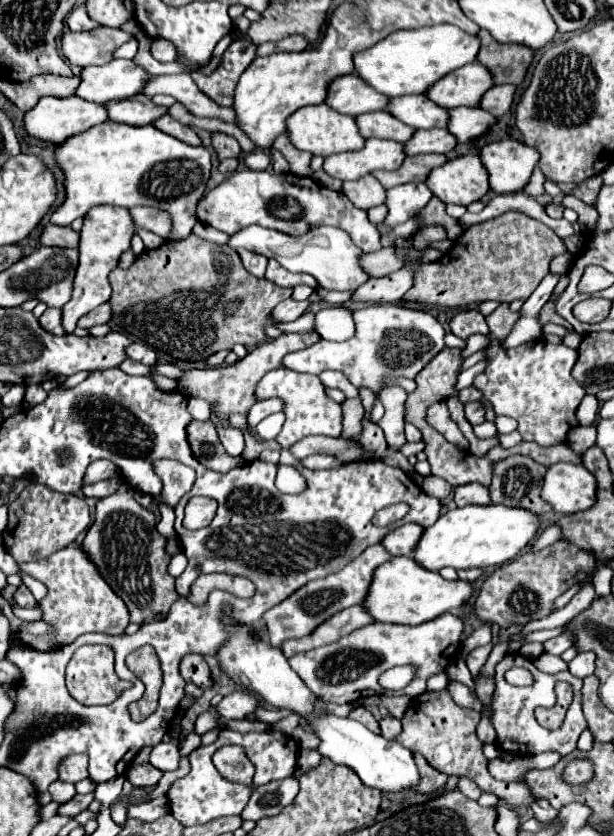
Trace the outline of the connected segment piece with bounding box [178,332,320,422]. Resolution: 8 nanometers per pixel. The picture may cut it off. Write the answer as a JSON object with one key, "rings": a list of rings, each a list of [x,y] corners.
{"rings":[[[294,332],[294,334],[282,334],[274,340],[258,344],[246,358],[238,360],[232,366],[218,366],[218,368],[206,368],[206,370],[188,370],[178,378],[178,390],[184,390],[186,396],[190,398],[202,398],[210,404],[214,404],[214,414],[218,416],[220,422],[228,422],[230,414],[244,414],[248,416],[250,408],[256,404],[256,384],[262,380],[262,376],[270,370],[284,368],[282,358],[290,352],[304,350],[312,344],[316,344],[320,336],[316,332]]]}

